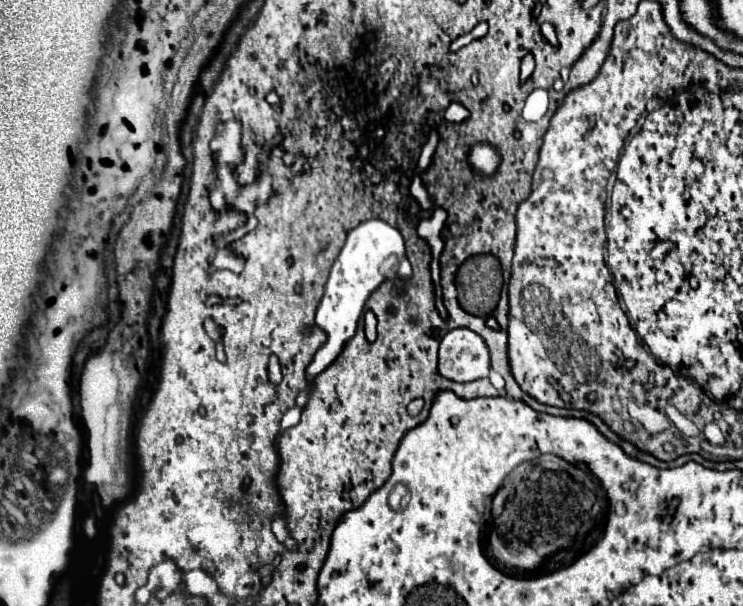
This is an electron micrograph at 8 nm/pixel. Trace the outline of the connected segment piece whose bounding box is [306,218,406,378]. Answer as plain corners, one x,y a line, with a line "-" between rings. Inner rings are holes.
378,218
366,220
348,232
346,244
340,250
340,254
330,270
324,298
316,310
316,324
326,332
328,342
314,354
312,362
308,364
308,368
306,368
308,378
316,378
318,374
322,374
340,356
346,342
356,332
370,292
374,292
384,280
398,278
400,262
404,258
406,258
406,248
404,248
402,234

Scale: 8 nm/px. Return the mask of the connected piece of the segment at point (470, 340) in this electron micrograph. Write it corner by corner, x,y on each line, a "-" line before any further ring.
468,328
446,332
440,342
438,372
454,382
472,382
490,372
490,354
486,342

